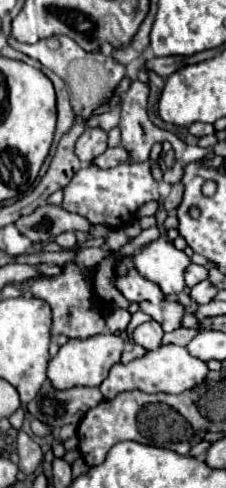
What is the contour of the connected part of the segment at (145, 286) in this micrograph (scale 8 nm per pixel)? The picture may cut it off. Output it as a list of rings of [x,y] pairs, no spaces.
[[[135,268],[129,270],[127,276],[115,276],[115,286],[119,288],[119,292],[129,300],[129,302],[143,302],[149,300],[153,304],[161,302],[165,298],[165,294],[161,292],[161,288],[149,280],[145,280]]]

